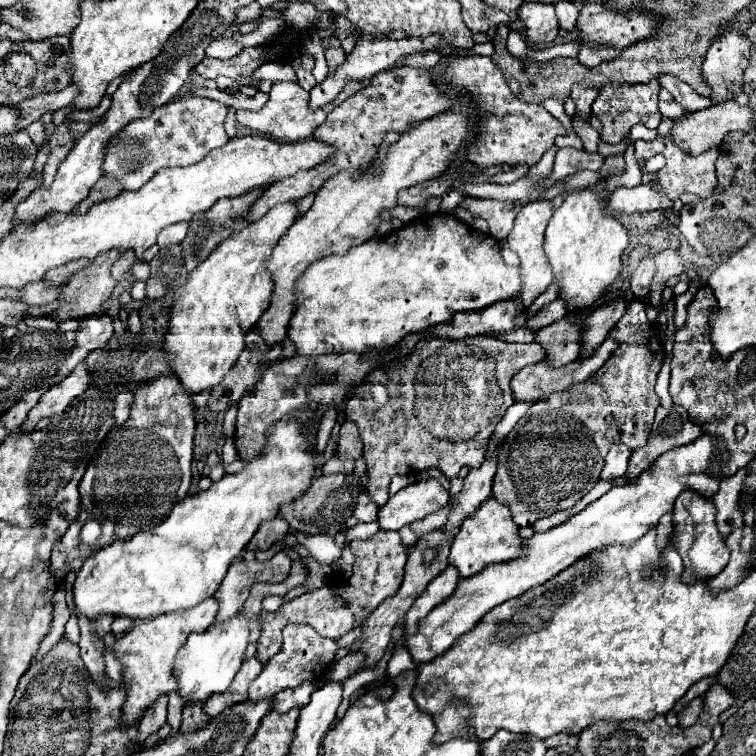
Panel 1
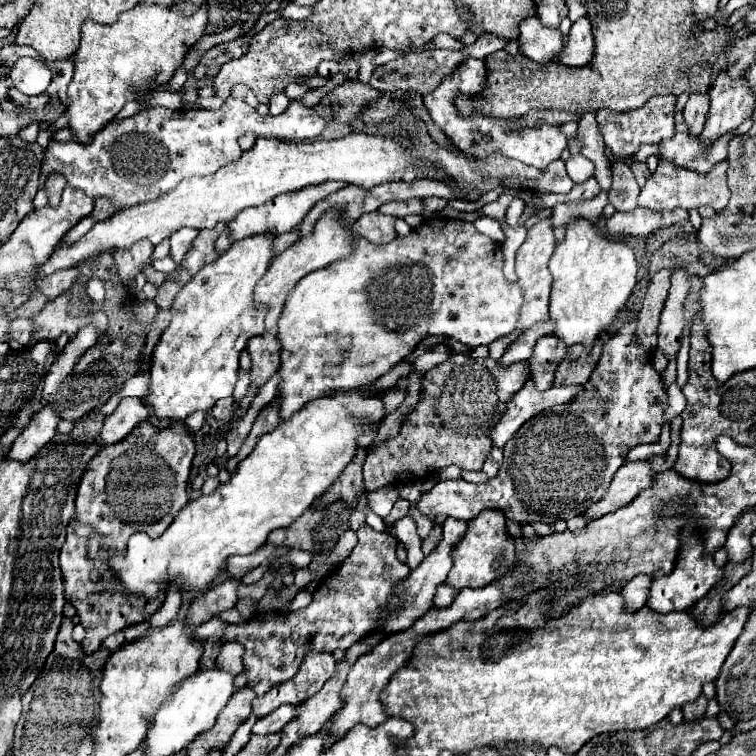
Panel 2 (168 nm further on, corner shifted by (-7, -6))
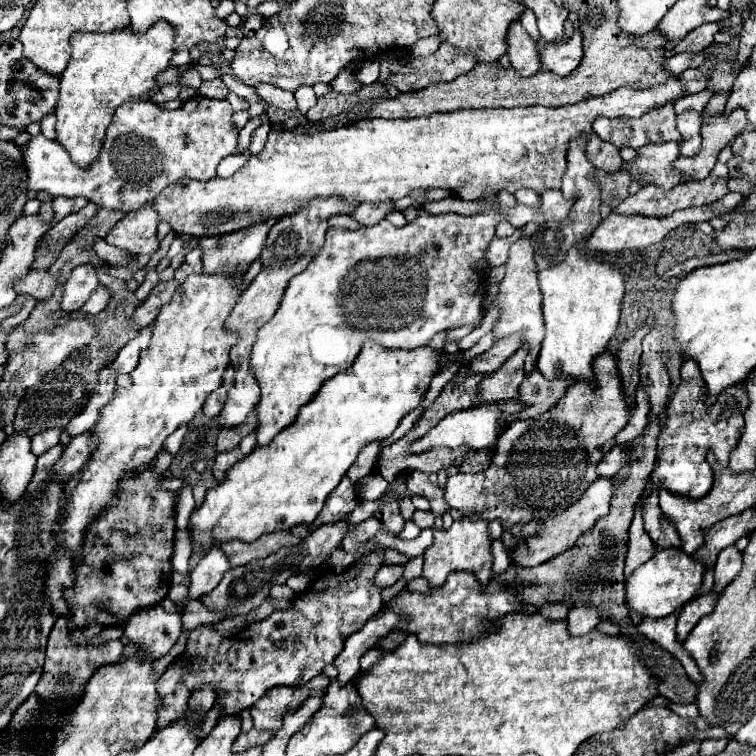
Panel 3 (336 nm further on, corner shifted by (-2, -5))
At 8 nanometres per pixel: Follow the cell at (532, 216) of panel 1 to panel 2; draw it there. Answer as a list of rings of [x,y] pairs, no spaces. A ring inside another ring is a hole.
[[[549,218],[537,222],[533,228],[527,230],[527,238],[517,250],[517,260],[515,260],[515,272],[519,276],[519,286],[523,290],[523,304],[521,304],[521,314],[517,320],[517,330],[523,332],[531,328],[537,322],[549,320],[549,292],[551,292],[551,274],[547,270],[547,262],[555,250],[555,238],[553,238],[553,228]]]

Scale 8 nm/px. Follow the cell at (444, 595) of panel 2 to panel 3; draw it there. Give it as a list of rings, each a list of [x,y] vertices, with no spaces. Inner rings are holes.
[[[416,577],[416,579],[408,581],[408,589],[410,589],[410,591],[418,591],[418,593],[422,593],[422,595],[426,595],[426,593],[432,591],[428,579],[424,579],[424,577]]]

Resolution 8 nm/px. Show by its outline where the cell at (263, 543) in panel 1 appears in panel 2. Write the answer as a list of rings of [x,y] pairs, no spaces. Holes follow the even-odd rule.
[[[267,544],[267,546],[259,548],[257,552],[249,554],[249,556],[233,556],[233,558],[229,558],[229,562],[225,566],[225,572],[233,578],[243,578],[247,572],[257,568],[263,560],[267,560],[273,552],[275,552],[275,546]]]

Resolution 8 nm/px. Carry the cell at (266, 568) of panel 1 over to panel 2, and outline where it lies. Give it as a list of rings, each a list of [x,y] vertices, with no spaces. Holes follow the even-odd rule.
[[[213,616],[209,622],[193,630],[193,638],[201,638],[201,642],[205,642],[205,654],[201,654],[201,666],[213,666],[213,662],[217,660],[219,650],[223,646],[221,634],[225,628],[227,624],[219,620],[219,616]]]

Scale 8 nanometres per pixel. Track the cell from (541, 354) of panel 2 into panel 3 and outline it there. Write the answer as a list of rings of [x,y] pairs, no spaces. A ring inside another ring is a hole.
[[[520,347],[496,373],[484,379],[484,391],[480,391],[478,403],[492,403],[498,399],[512,399],[518,395],[522,381],[526,379],[524,359],[528,357],[528,347]]]

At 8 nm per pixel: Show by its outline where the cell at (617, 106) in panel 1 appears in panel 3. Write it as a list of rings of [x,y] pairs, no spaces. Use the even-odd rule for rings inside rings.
[[[666,103],[658,109],[650,109],[638,119],[608,119],[598,117],[594,121],[594,133],[612,143],[614,147],[640,149],[648,143],[680,141],[680,131],[676,129],[674,103]]]

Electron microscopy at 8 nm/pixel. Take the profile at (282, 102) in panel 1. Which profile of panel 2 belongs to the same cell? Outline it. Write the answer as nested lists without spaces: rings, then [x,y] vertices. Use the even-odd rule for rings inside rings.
[[[227,98],[219,110],[193,108],[193,110],[183,112],[183,110],[167,110],[167,108],[149,108],[131,118],[111,122],[101,132],[97,132],[93,142],[87,146],[83,146],[79,142],[51,140],[49,146],[45,148],[43,172],[45,172],[45,176],[61,174],[61,176],[65,176],[65,180],[71,188],[83,190],[91,198],[105,196],[113,202],[115,210],[125,210],[125,208],[131,208],[131,206],[137,206],[137,204],[143,204],[149,200],[157,200],[159,194],[173,190],[185,178],[215,174],[221,166],[239,159],[243,150],[238,144],[238,138],[245,132],[253,132],[257,136],[279,138],[285,142],[307,142],[307,140],[319,138],[325,124],[327,122],[321,116],[317,116],[313,108],[305,108],[299,100],[291,100],[291,106],[287,108],[287,112],[283,112],[279,116],[259,116],[255,108],[251,108],[249,104],[245,104],[243,100],[237,100],[237,98]]]

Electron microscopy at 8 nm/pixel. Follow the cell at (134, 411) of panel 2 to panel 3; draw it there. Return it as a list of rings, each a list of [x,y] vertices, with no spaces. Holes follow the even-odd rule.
[[[92,431],[72,437],[68,447],[64,449],[62,457],[54,465],[54,471],[60,473],[60,477],[64,477],[64,483],[66,483],[86,463],[86,459],[90,457],[90,453],[96,447],[98,447],[98,439],[92,435]]]

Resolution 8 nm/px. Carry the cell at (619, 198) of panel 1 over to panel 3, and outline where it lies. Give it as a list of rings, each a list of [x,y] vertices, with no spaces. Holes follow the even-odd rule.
[[[728,193],[724,195],[720,201],[708,205],[708,207],[692,207],[692,209],[684,209],[684,211],[676,211],[668,217],[646,217],[646,215],[634,215],[634,217],[624,217],[616,211],[610,213],[608,219],[604,219],[596,229],[594,233],[590,235],[588,239],[588,247],[592,251],[604,251],[604,253],[610,253],[610,251],[622,251],[622,249],[642,249],[642,247],[648,247],[652,243],[658,243],[664,239],[664,235],[678,227],[678,225],[684,225],[684,223],[696,223],[696,221],[710,221],[714,217],[728,217],[730,215],[730,209],[736,207],[740,203],[740,195],[738,193]]]

